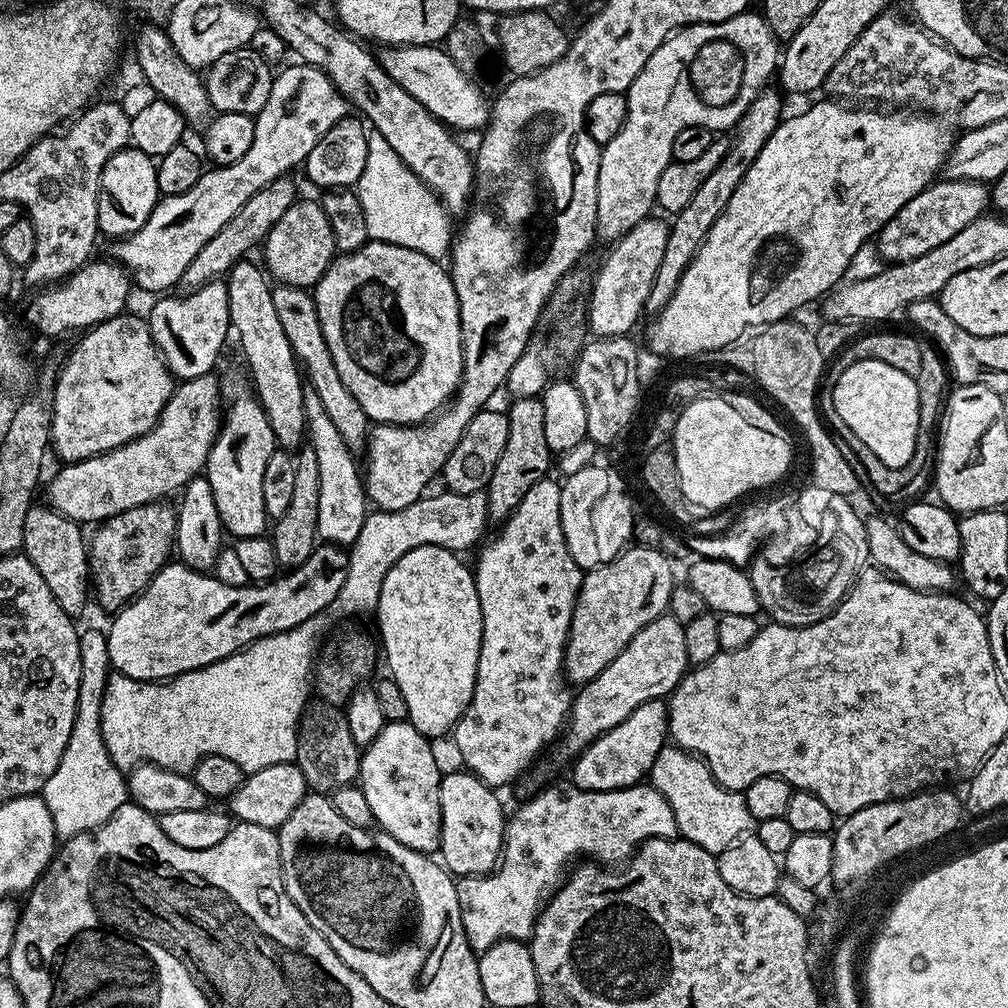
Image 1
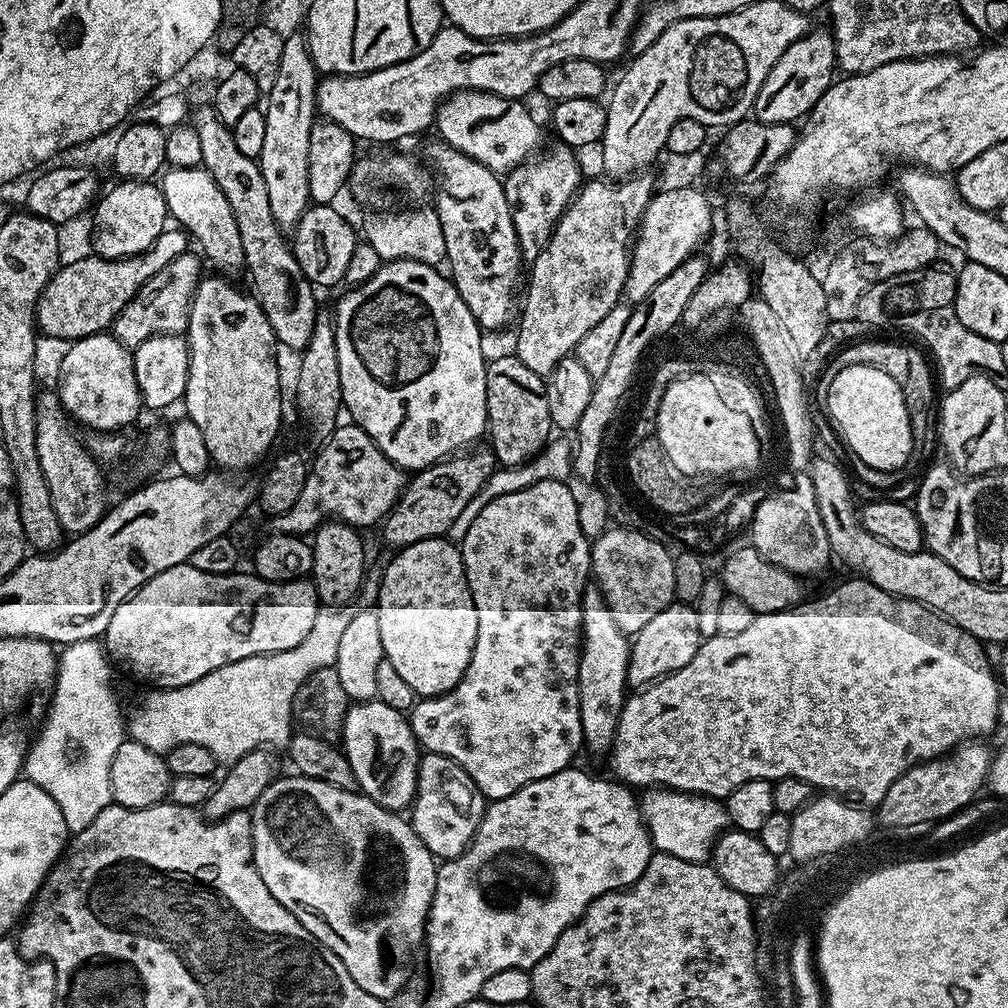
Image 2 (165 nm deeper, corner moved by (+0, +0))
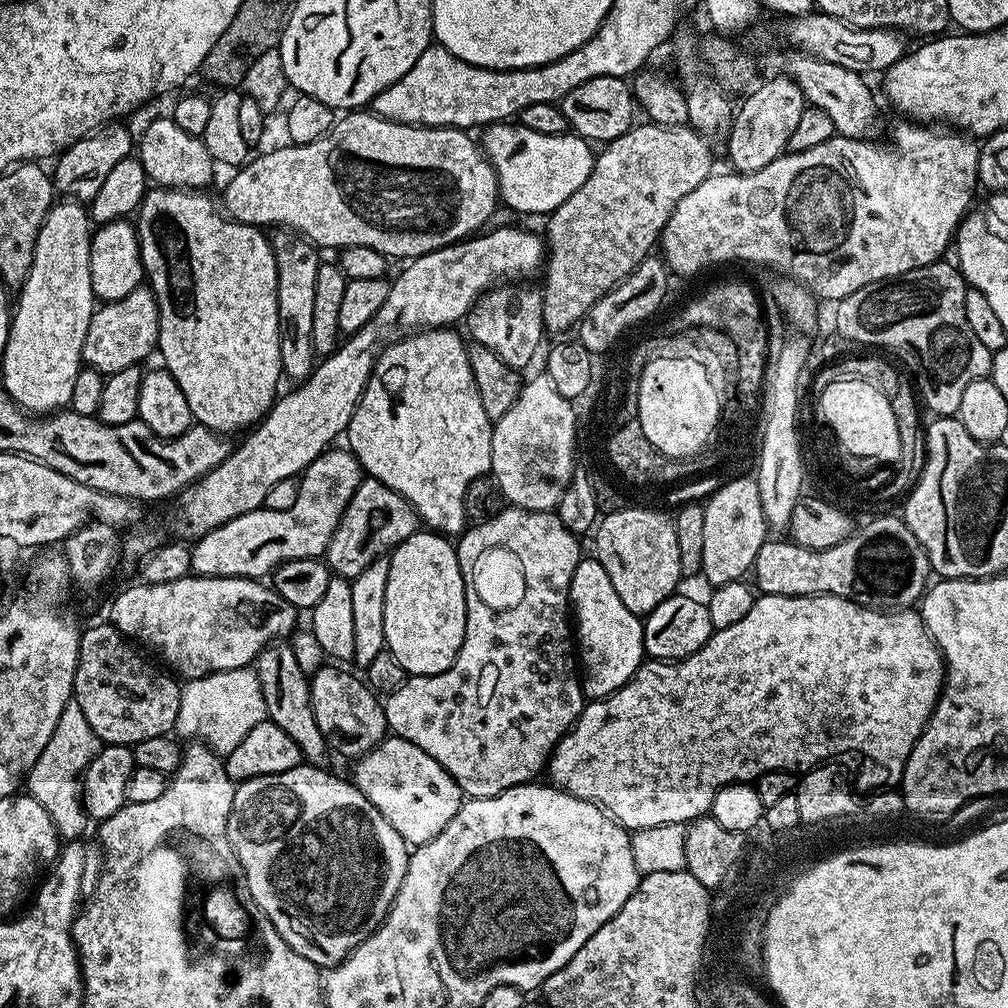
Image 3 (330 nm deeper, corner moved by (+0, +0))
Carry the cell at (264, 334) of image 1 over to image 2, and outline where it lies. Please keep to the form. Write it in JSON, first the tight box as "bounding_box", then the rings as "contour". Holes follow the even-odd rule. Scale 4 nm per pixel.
{"bounding_box":[158,166,244,274],"contour":[[[203,166],[169,167],[159,177],[158,187],[164,196],[169,217],[188,233],[195,247],[202,253],[203,259],[207,263],[209,260],[216,267],[213,269],[217,273],[232,274],[228,272],[241,271],[244,268],[242,234],[238,234],[238,222],[234,218],[234,210],[230,210],[230,202],[226,202],[226,194],[222,194],[218,182],[214,182],[214,178]]]}

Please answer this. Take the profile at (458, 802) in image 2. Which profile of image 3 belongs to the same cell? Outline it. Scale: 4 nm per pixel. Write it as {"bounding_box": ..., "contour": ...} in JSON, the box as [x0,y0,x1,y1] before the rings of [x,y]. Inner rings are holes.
{"bounding_box":[355,735,462,846],"contour":[[[385,735],[384,739],[371,748],[365,756],[355,761],[355,788],[376,807],[390,822],[409,846],[419,846],[430,842],[458,814],[462,803],[462,793],[458,782],[426,754],[426,750],[418,750],[414,742],[406,742],[401,736]]]}

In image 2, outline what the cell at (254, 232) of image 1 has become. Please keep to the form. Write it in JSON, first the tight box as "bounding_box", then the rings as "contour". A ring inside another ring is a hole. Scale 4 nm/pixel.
{"bounding_box":[111,250,202,350],"contour":[[[187,250],[174,258],[168,266],[154,274],[131,298],[111,324],[111,335],[130,350],[135,350],[146,338],[155,336],[178,336],[188,331],[190,305],[196,293],[196,286],[202,279],[202,260],[195,251]]]}

